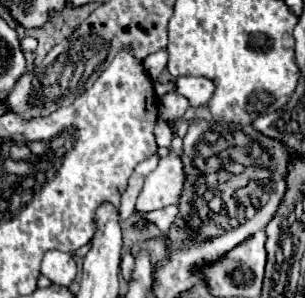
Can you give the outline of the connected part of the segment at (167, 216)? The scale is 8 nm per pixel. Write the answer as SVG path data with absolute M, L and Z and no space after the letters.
M170 206L170 208L164 208L164 210L156 210L154 214L146 214L146 218L152 220L156 224L156 228L164 234L164 232L168 232L172 228L178 212L180 212L178 206Z

